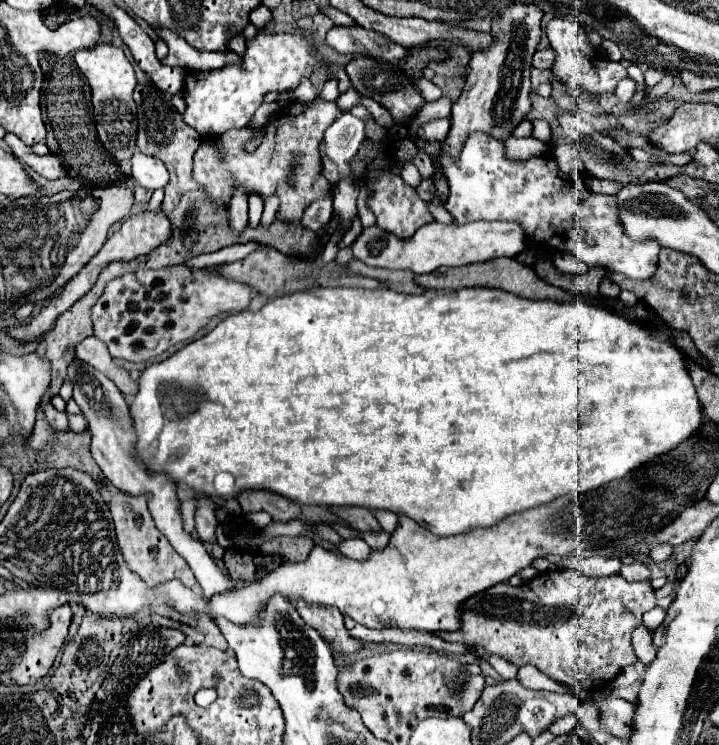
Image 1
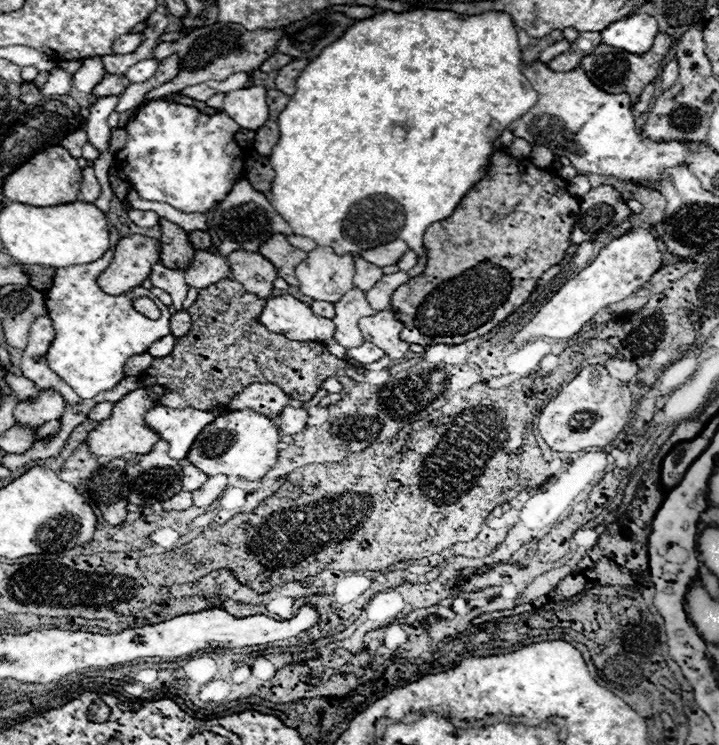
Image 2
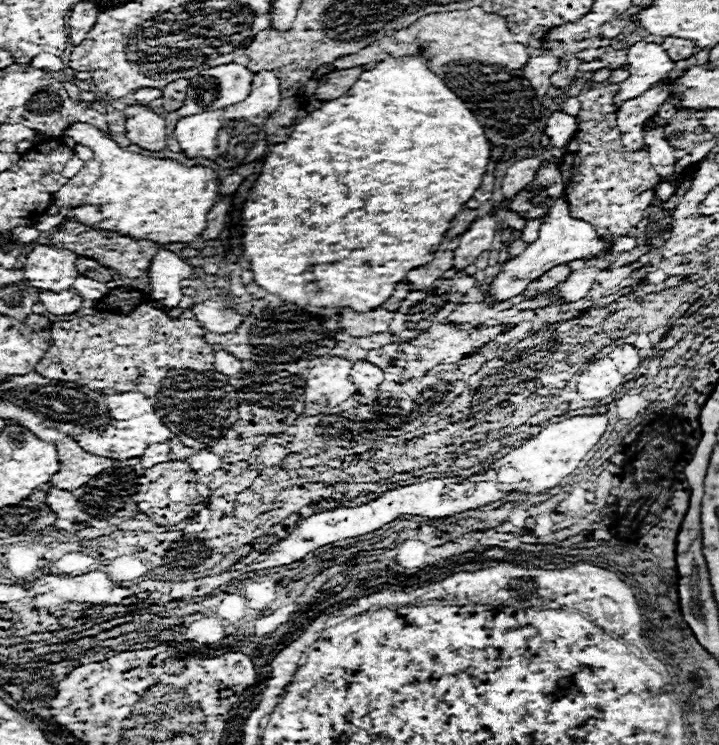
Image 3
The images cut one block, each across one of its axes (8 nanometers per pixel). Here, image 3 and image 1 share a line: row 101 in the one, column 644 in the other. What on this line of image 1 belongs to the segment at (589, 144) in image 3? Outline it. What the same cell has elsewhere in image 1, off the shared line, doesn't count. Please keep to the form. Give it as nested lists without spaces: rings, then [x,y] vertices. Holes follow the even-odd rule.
[[[554,570],[538,574],[534,580],[528,580],[522,586],[500,582],[470,596],[460,606],[460,628],[454,632],[434,634],[442,636],[446,642],[460,642],[474,646],[480,652],[502,656],[518,668],[532,664],[564,686],[578,690],[598,690],[602,688],[602,682],[606,686],[622,672],[622,668],[636,662],[632,650],[632,632],[642,624],[642,614],[654,606],[656,596],[650,580],[626,582],[620,574],[608,578],[586,578],[574,570]]]

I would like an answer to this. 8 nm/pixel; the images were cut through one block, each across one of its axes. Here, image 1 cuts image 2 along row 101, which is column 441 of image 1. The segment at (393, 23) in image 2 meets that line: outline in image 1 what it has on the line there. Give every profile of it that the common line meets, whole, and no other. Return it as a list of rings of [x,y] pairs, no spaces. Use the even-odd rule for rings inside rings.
[[[314,288],[308,292],[294,292],[286,294],[274,300],[268,300],[258,312],[238,312],[230,314],[224,320],[216,324],[214,330],[210,330],[206,336],[186,344],[178,352],[174,352],[170,358],[158,364],[150,364],[138,378],[138,392],[130,404],[130,416],[134,422],[136,430],[136,444],[134,452],[136,458],[142,460],[148,468],[150,474],[166,474],[174,484],[186,484],[192,488],[196,494],[206,494],[210,498],[219,497],[222,499],[236,498],[244,490],[254,490],[254,488],[270,488],[270,492],[278,492],[280,496],[286,496],[288,500],[292,498],[298,504],[322,504],[322,506],[360,506],[368,510],[390,510],[390,512],[400,512],[418,524],[426,526],[430,532],[436,536],[458,536],[462,532],[470,532],[474,528],[490,528],[504,520],[506,516],[518,514],[522,510],[530,510],[536,506],[542,506],[546,502],[552,502],[558,496],[570,494],[570,492],[588,492],[594,490],[610,480],[626,476],[630,470],[638,468],[640,464],[654,460],[658,454],[674,448],[682,440],[690,438],[702,424],[702,406],[696,398],[694,384],[688,376],[686,370],[686,358],[684,354],[674,346],[674,344],[662,344],[654,338],[648,336],[646,328],[638,322],[632,322],[628,318],[622,318],[618,314],[612,314],[606,308],[598,308],[592,304],[586,304],[584,300],[574,300],[574,302],[552,302],[552,300],[526,300],[518,298],[510,292],[504,290],[490,290],[490,288],[460,288],[460,290],[430,290],[424,294],[402,294],[394,290],[352,290],[352,288]]]

